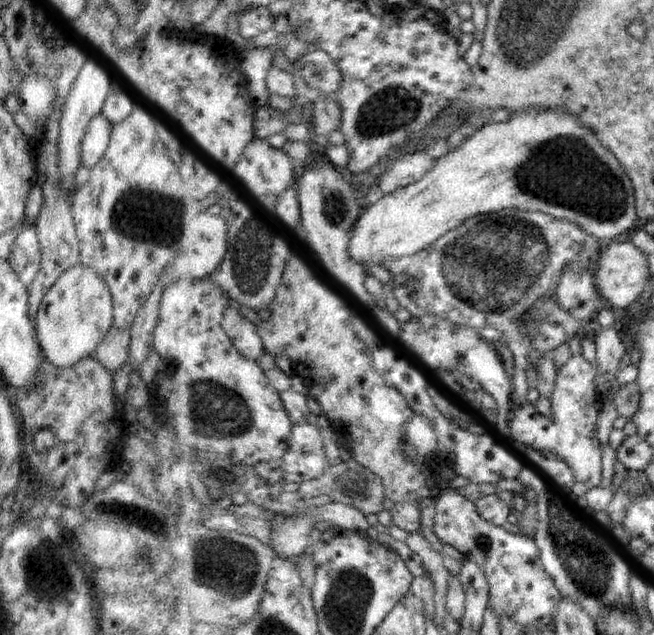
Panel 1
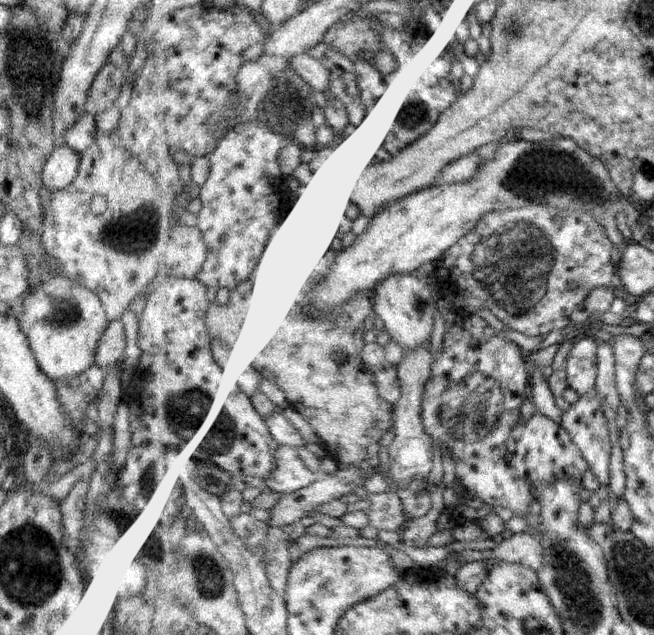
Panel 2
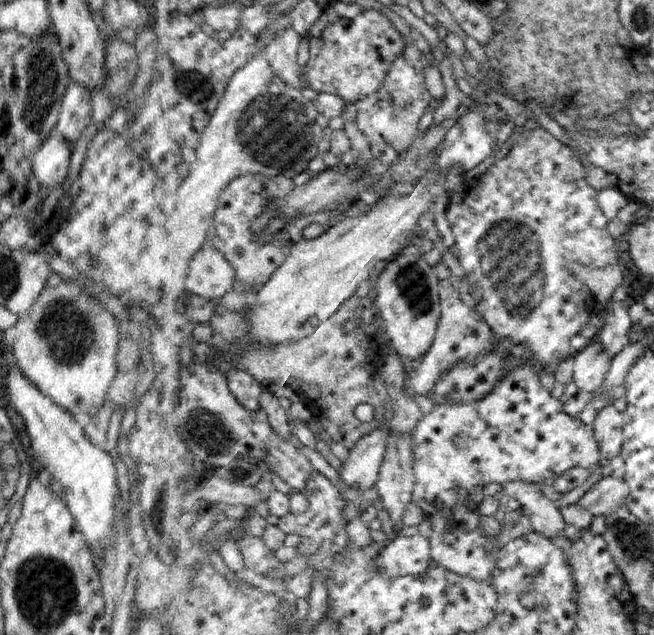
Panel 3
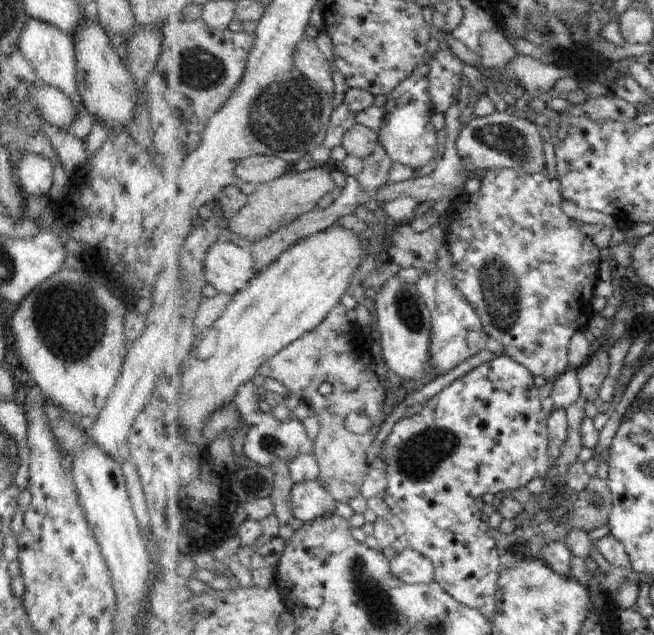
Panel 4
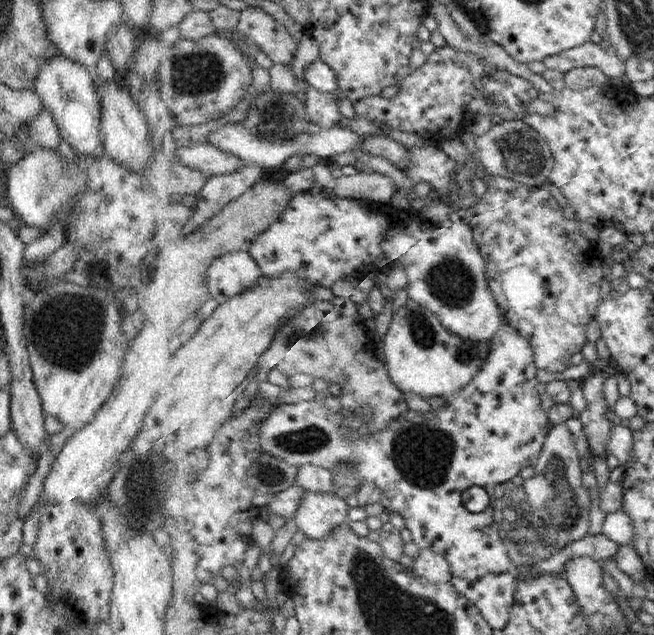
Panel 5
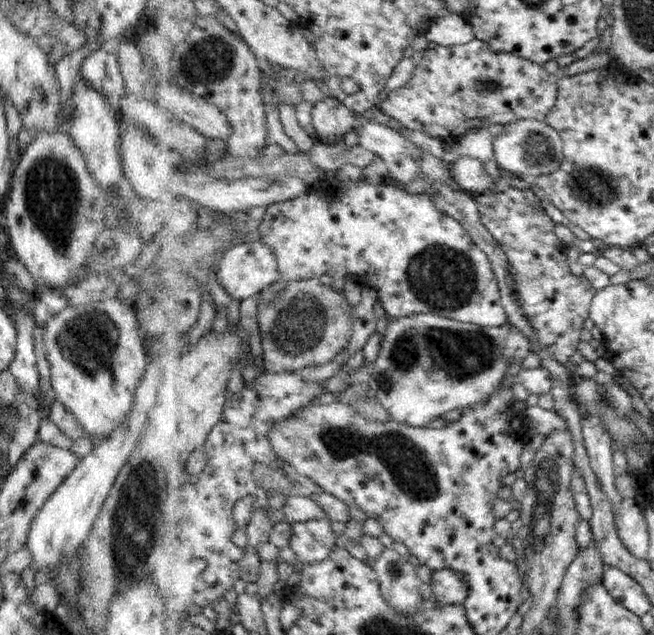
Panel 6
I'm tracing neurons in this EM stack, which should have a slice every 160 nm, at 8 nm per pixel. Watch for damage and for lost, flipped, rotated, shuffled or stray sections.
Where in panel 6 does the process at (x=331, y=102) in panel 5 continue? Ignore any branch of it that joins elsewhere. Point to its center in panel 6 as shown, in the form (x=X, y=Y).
(x=332, y=118)

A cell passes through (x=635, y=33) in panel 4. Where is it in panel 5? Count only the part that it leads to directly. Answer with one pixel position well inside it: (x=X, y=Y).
(x=604, y=57)

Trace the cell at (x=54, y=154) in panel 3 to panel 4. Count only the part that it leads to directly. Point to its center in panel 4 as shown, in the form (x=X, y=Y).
(x=33, y=172)

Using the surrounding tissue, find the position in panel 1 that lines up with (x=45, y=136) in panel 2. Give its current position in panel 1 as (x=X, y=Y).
(x=69, y=109)

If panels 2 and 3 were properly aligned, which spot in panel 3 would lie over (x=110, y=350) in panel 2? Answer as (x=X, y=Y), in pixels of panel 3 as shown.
(x=116, y=364)

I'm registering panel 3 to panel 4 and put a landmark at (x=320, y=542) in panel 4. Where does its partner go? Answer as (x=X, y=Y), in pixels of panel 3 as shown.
(x=331, y=531)

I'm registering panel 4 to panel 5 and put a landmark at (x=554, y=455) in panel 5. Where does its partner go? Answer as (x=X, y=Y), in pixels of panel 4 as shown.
(x=546, y=460)

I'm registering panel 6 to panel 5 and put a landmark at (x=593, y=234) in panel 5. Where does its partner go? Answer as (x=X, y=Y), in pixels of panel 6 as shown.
(x=594, y=237)

